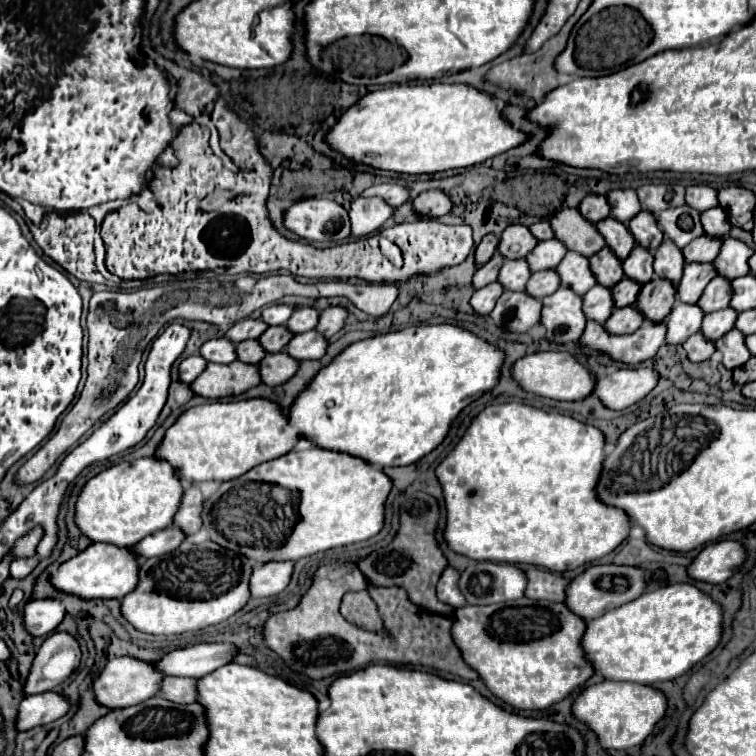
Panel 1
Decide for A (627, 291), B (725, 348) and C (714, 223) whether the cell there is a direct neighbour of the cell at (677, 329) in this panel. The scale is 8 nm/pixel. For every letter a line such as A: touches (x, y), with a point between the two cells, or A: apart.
A: apart
B: apart
C: apart

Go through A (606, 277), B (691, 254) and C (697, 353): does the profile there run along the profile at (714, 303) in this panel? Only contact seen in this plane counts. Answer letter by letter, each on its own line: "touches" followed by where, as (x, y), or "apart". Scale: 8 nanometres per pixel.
A: apart
B: apart
C: apart

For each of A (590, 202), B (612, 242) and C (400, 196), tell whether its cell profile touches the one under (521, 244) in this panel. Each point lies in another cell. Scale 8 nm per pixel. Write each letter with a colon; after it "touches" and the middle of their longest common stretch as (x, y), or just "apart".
A: apart
B: apart
C: apart

